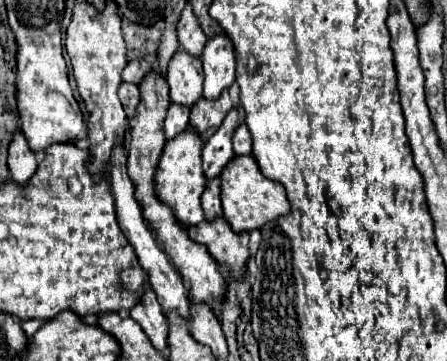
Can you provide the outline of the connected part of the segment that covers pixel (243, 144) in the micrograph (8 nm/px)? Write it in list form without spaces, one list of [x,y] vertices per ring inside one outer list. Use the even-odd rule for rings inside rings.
[[[239,124],[239,128],[233,134],[233,150],[235,154],[251,154],[253,150],[253,138],[245,124]]]

